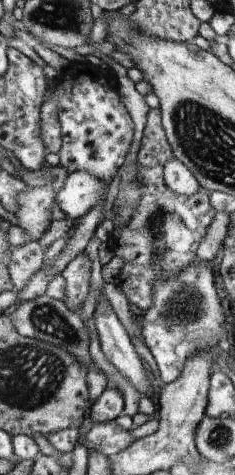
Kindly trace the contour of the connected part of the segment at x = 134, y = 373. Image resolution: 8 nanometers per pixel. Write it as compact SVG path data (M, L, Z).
M102 284L98 305L94 312L101 350L108 361L128 378L140 393L150 396L152 394L150 376L146 374L144 362L142 362L140 354L136 352L124 324L120 322L110 300L106 298L104 285Z

